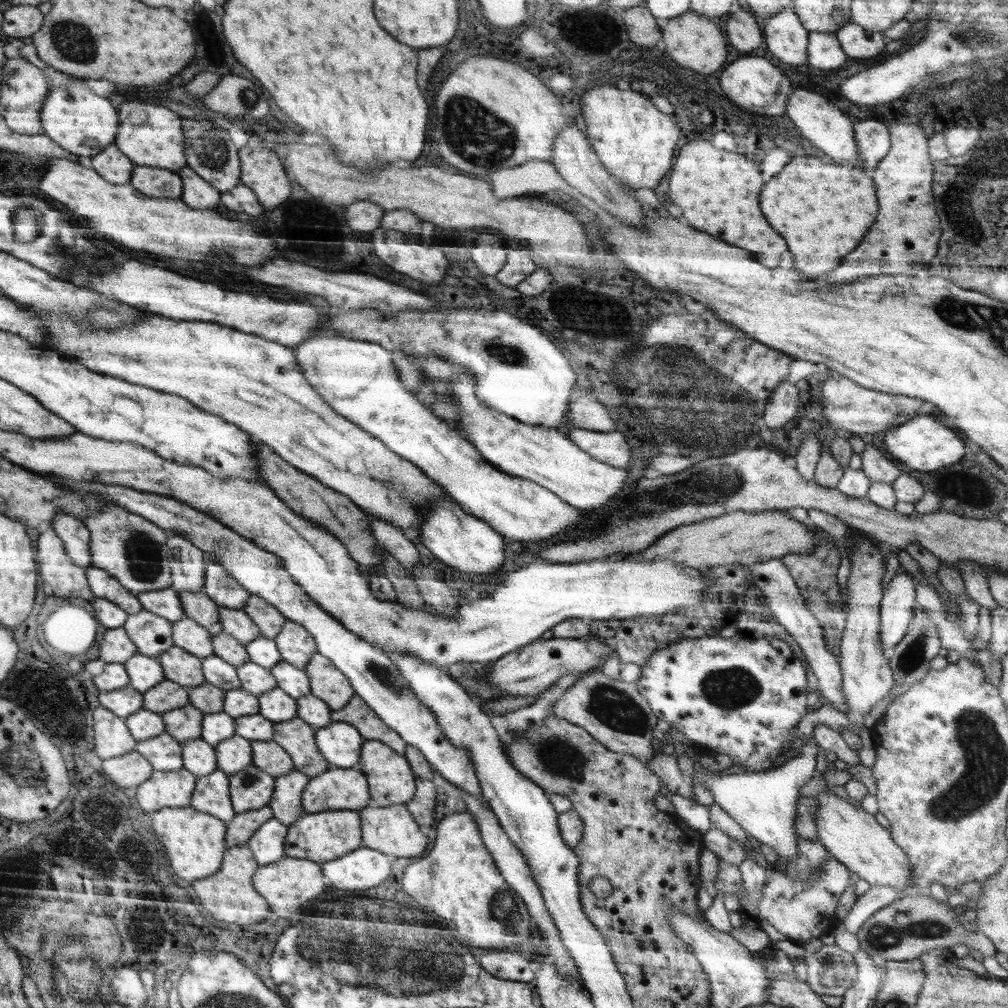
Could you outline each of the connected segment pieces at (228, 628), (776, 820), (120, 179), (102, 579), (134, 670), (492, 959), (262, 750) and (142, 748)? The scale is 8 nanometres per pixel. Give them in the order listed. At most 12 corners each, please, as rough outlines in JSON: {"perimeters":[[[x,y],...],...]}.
{"perimeters":[[[219,607],[224,633],[246,645],[261,636],[243,609]],[[817,742],[764,772],[692,772],[692,783],[785,870],[797,857],[796,801]],[[115,145],[87,161],[102,178],[126,184],[136,164]],[[86,570],[94,598],[117,603],[128,616],[143,609],[137,596],[108,572]],[[137,652],[123,665],[142,694],[165,679],[157,657]],[[488,952],[482,968],[507,981],[533,982],[529,959]],[[251,740],[252,764],[278,777],[296,769],[273,740]],[[164,732],[137,742],[153,770],[183,768],[183,745]]]}

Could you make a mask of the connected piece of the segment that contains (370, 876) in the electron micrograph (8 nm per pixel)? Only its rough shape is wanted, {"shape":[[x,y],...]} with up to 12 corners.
{"shape":[[364,846],[320,864],[330,884],[364,890],[388,878],[387,854]]}

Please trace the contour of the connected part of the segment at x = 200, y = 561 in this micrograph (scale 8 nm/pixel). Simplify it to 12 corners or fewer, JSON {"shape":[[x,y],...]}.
{"shape":[[180,534],[168,538],[176,593],[203,591],[204,551]]}

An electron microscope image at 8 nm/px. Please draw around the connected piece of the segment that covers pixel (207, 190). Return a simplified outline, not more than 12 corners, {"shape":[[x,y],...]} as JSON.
{"shape":[[186,165],[180,199],[197,208],[216,208],[218,189]]}

